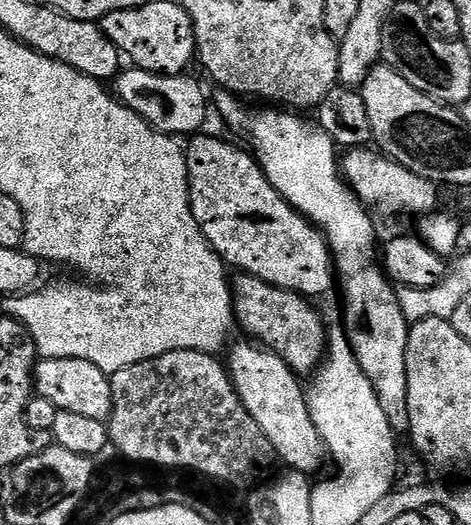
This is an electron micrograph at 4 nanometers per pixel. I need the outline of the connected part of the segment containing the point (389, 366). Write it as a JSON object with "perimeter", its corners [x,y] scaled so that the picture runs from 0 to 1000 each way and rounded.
{"perimeter":[[[473,168],[461,170],[461,173],[450,183],[456,211],[461,206],[469,225],[493,246],[518,251],[529,259],[541,282],[537,282],[539,297],[584,362],[694,453],[696,472],[709,486],[709,514],[718,524],[718,552],[722,545],[722,560],[730,566],[726,627],[739,638],[739,653],[747,657],[747,667],[756,674],[769,709],[777,709],[777,716],[803,754],[803,770],[811,770],[811,785],[820,785],[820,800],[828,808],[828,815],[843,829],[864,829],[868,825],[870,790],[864,785],[862,670],[870,615],[866,604],[854,594],[834,539],[803,497],[803,461],[798,469],[798,430],[790,425],[792,410],[783,406],[773,387],[756,375],[745,354],[724,339],[722,297],[713,272],[677,240],[677,234],[658,232],[624,219],[631,215],[569,202],[548,208],[527,206],[490,173]]]}

